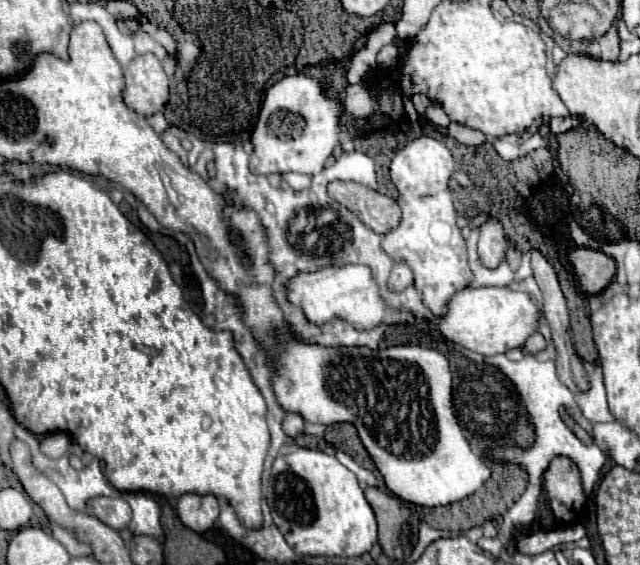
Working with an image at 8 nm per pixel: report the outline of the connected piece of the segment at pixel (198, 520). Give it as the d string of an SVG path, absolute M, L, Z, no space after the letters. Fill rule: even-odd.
M184 494L178 500L176 512L180 514L180 520L190 528L196 530L198 534L210 530L220 514L218 508L218 498L212 494Z

